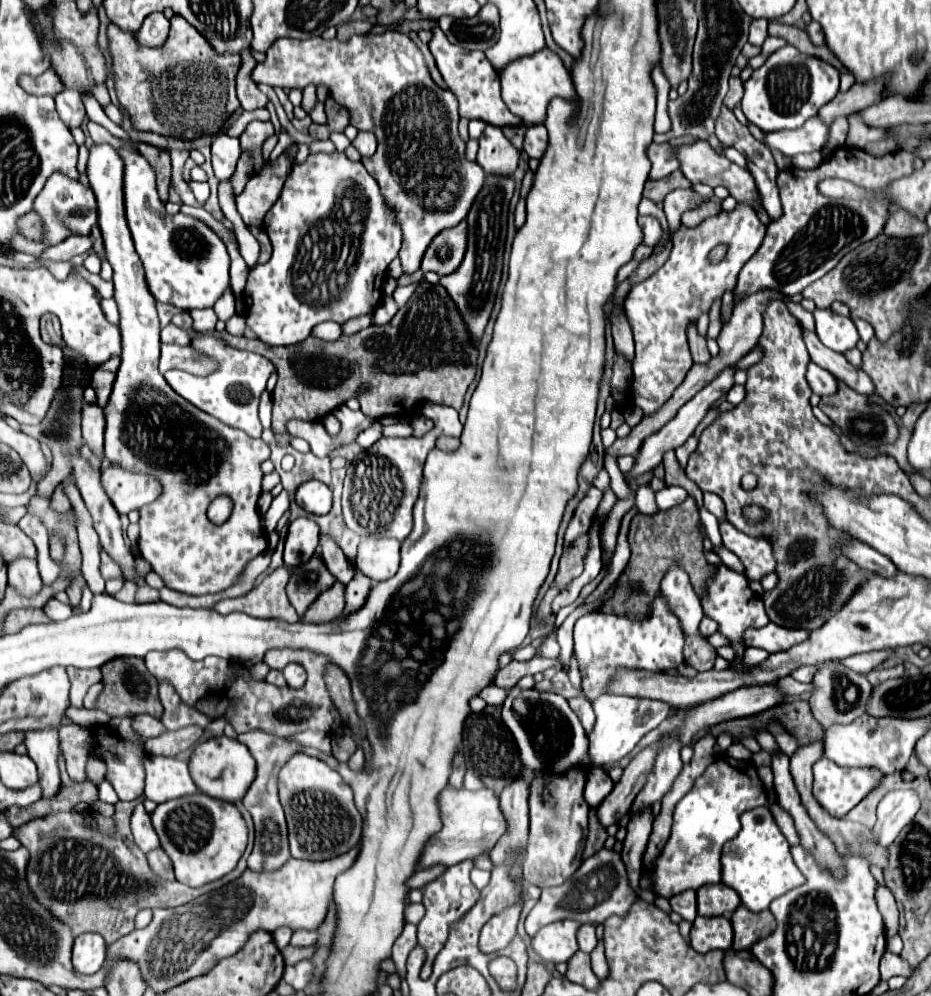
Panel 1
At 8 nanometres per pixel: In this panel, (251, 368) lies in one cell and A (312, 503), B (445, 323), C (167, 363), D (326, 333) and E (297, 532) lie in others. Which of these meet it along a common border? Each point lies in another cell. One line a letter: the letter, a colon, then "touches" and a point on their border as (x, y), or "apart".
A: apart
B: touches (244, 349)
C: touches (192, 373)
D: apart
E: apart

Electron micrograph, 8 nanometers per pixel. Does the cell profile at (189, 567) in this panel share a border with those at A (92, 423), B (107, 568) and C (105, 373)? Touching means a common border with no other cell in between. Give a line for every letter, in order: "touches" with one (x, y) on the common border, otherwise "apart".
A: touches (104, 430)
B: apart
C: touches (113, 382)

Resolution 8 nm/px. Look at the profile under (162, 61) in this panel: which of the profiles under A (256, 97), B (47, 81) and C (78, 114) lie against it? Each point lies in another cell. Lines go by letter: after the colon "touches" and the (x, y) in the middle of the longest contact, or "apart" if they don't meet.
A: touches (235, 82)
B: apart
C: apart

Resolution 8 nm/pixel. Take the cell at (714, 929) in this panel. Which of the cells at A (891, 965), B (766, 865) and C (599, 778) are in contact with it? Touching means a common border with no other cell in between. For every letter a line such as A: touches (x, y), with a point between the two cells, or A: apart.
A: apart
B: apart
C: apart

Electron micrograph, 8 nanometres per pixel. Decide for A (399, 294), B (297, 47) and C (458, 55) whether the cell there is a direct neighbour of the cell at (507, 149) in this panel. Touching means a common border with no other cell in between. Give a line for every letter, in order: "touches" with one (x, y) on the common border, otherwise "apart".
A: apart
B: touches (481, 168)
C: touches (495, 125)

